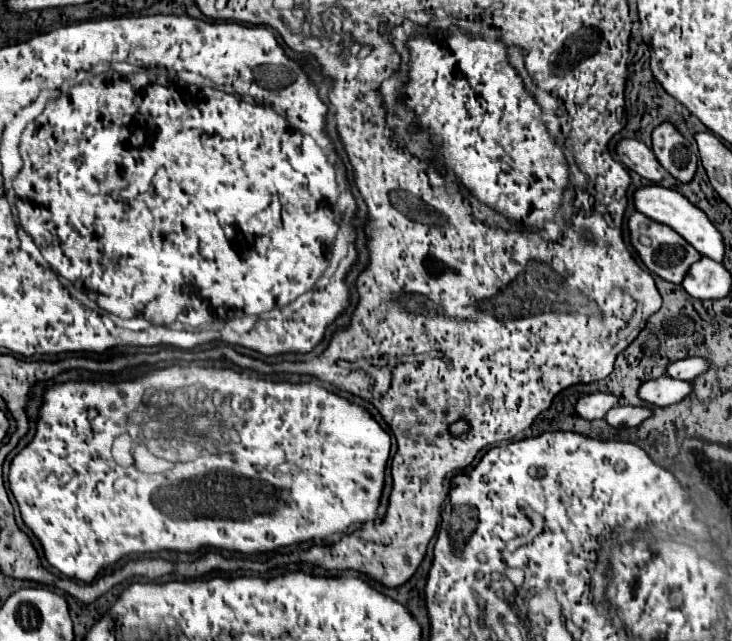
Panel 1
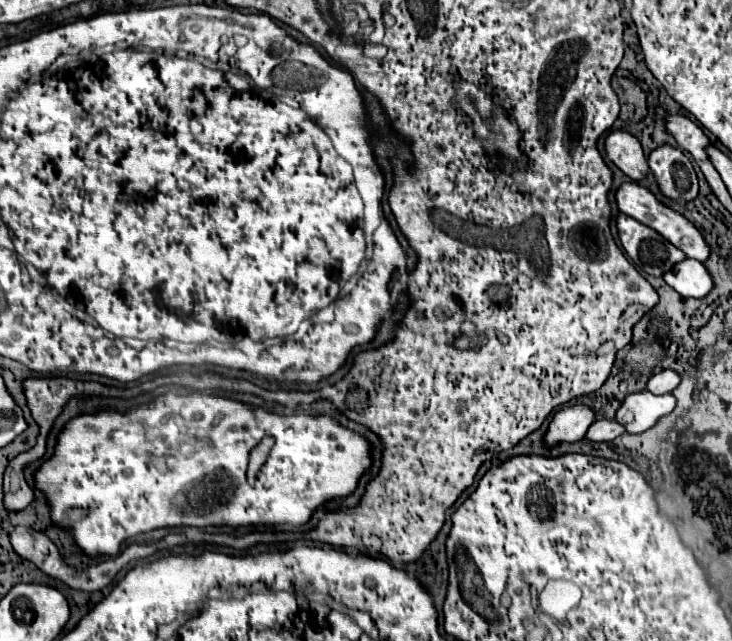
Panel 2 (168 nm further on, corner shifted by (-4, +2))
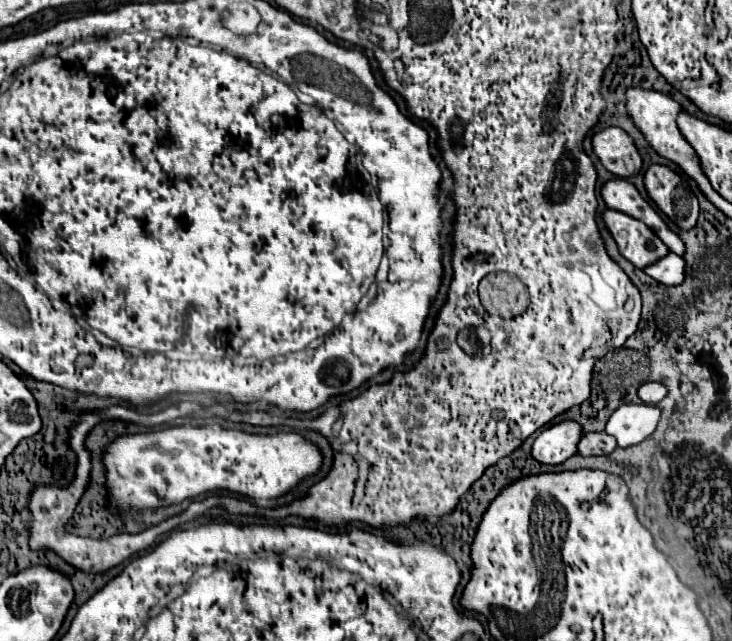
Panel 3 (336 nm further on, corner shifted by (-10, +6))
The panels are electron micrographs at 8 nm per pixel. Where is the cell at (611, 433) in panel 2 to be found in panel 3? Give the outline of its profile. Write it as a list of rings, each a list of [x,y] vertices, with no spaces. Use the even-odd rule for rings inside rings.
[[[588,432],[578,444],[578,452],[584,456],[590,454],[610,454],[616,448],[616,438],[606,432]]]

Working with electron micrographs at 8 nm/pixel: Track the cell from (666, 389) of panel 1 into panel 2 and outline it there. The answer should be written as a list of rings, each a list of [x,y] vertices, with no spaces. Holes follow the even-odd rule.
[[[648,390],[626,396],[622,406],[616,410],[614,420],[626,428],[626,434],[642,434],[650,430],[662,416],[674,410],[674,396],[654,396]]]

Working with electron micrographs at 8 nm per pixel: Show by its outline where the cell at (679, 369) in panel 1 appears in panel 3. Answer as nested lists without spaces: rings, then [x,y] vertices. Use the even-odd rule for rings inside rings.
[[[646,382],[638,390],[638,396],[648,404],[658,404],[666,394],[668,394],[668,388],[662,382]]]

